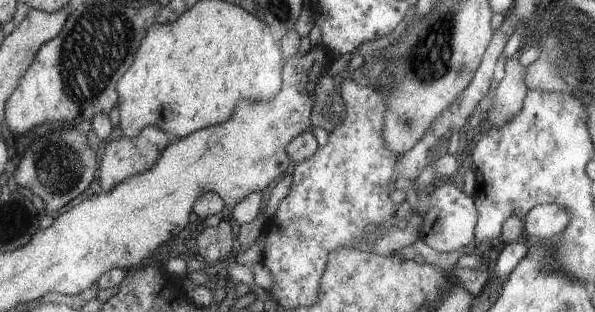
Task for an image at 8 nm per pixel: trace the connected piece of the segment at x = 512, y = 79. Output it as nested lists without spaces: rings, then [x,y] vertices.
[[[520,53],[507,57],[504,63],[504,74],[498,83],[493,84],[492,108],[486,118],[492,124],[506,124],[521,111],[525,96],[528,93],[525,77],[527,66],[519,61]]]

